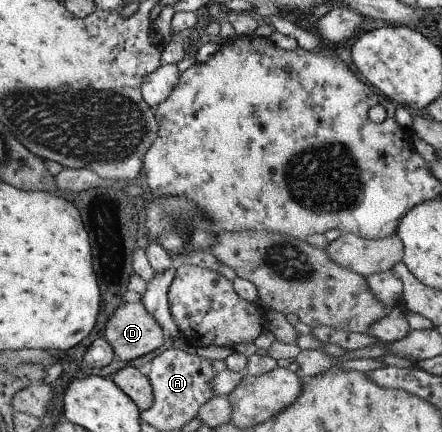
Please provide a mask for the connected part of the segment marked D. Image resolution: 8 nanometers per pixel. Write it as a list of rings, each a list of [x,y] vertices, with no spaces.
[[[121,302],[105,323],[103,335],[114,357],[125,363],[155,351],[165,337],[159,324],[139,302]]]

